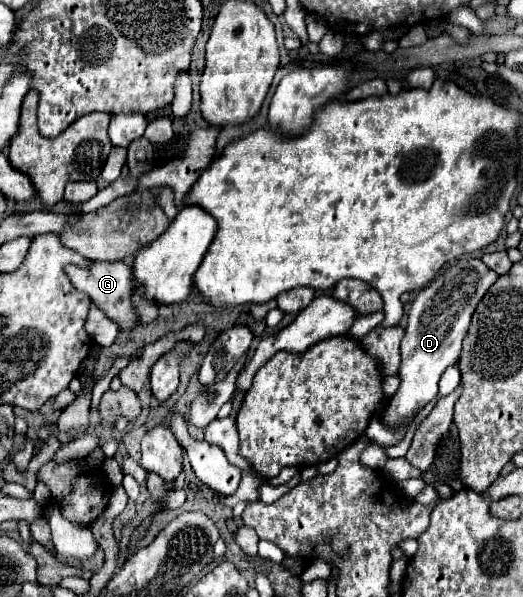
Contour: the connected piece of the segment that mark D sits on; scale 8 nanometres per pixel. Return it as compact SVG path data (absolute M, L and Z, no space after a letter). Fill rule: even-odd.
M461 258L417 294L409 310L409 324L403 338L403 370L399 370L401 386L387 404L387 412L381 420L383 424L395 426L437 398L439 378L447 368L457 364L475 306L483 300L495 280L497 274L483 266L481 258Z

